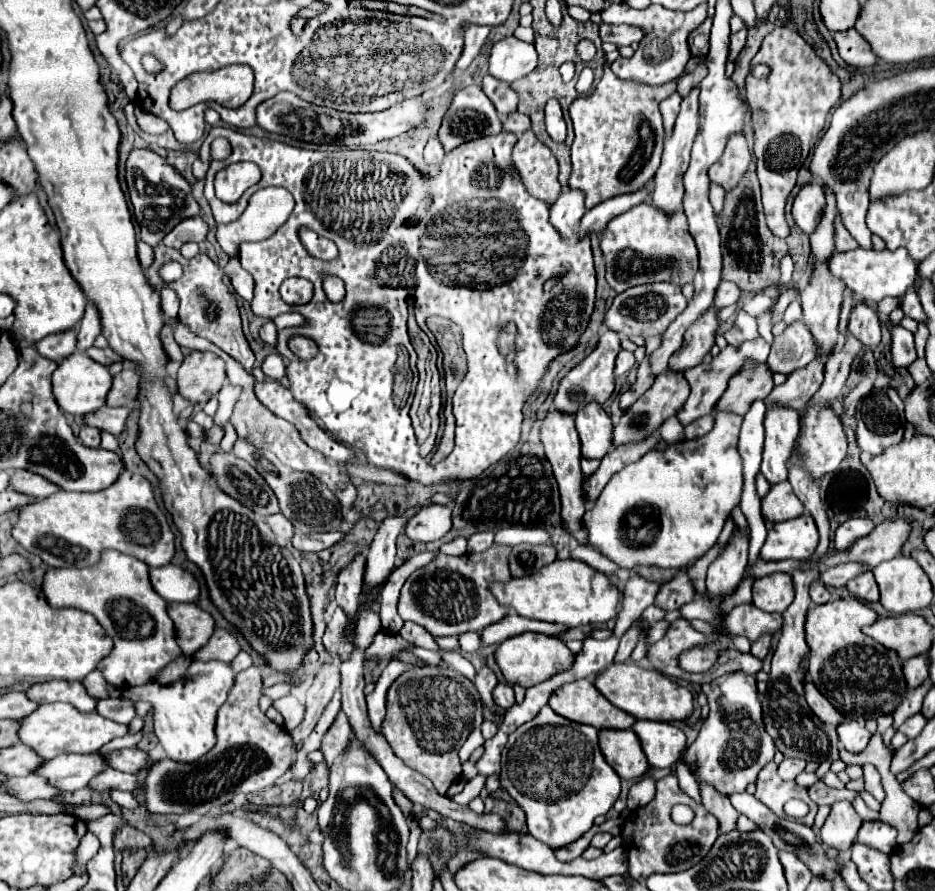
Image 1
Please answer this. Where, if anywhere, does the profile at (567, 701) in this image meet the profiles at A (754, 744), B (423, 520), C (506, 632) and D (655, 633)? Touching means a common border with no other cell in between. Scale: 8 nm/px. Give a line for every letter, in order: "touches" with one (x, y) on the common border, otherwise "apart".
A: apart
B: apart
C: apart
D: apart

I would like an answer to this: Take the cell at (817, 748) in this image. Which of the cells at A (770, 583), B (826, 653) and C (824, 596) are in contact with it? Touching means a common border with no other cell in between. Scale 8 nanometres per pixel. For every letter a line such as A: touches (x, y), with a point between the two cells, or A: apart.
A: touches (793, 594)
B: touches (805, 633)
C: touches (809, 591)

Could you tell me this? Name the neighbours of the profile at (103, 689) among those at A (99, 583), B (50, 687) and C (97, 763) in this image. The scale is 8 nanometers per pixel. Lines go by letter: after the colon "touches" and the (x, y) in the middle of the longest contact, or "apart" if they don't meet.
A: touches (107, 681)
B: touches (88, 692)
C: apart

